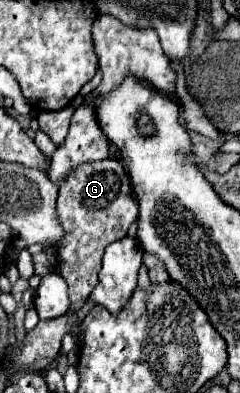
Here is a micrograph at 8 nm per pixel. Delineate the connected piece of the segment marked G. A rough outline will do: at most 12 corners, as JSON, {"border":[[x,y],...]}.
{"border":[[116,158],[58,190],[70,300],[98,284],[104,248],[138,218]]}

